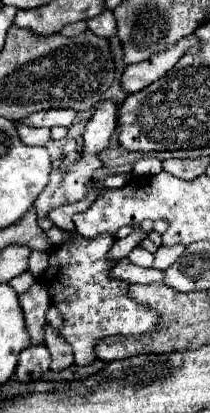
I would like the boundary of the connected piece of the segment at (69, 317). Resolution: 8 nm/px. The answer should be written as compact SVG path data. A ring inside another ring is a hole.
M110 174L104 178L102 186L88 184L88 194L76 202L76 204L64 204L58 208L52 208L48 212L48 218L54 222L56 228L72 234L72 240L62 242L60 246L54 246L50 250L48 268L38 276L38 282L46 286L52 304L58 308L58 312L64 318L62 336L68 344L74 348L74 360L78 366L88 366L94 360L98 360L94 348L100 338L106 336L138 336L146 332L154 332L160 328L162 318L158 310L152 310L150 306L144 306L140 302L134 302L128 296L130 282L112 278L110 270L116 266L114 260L108 260L108 252L114 244L114 236L102 234L98 238L84 238L74 230L72 216L78 212L86 212L106 190L114 190L120 186L126 186L132 180L132 174Z

